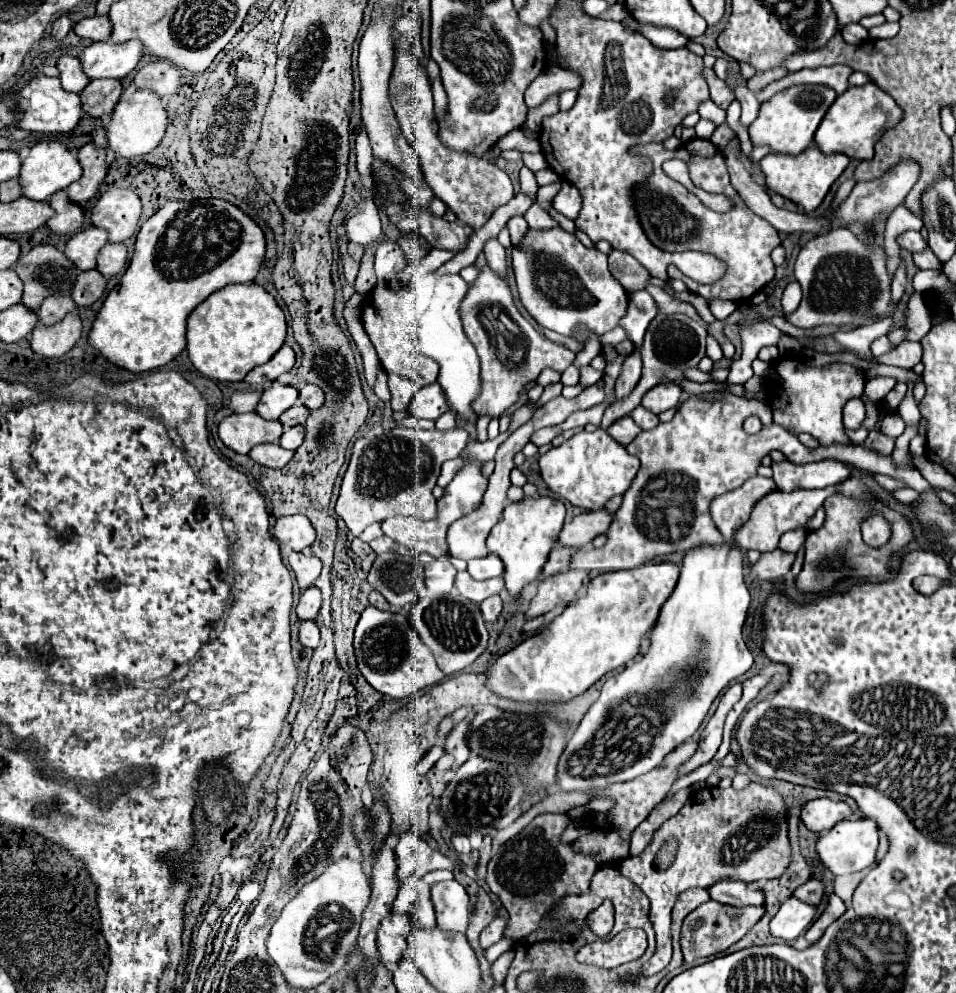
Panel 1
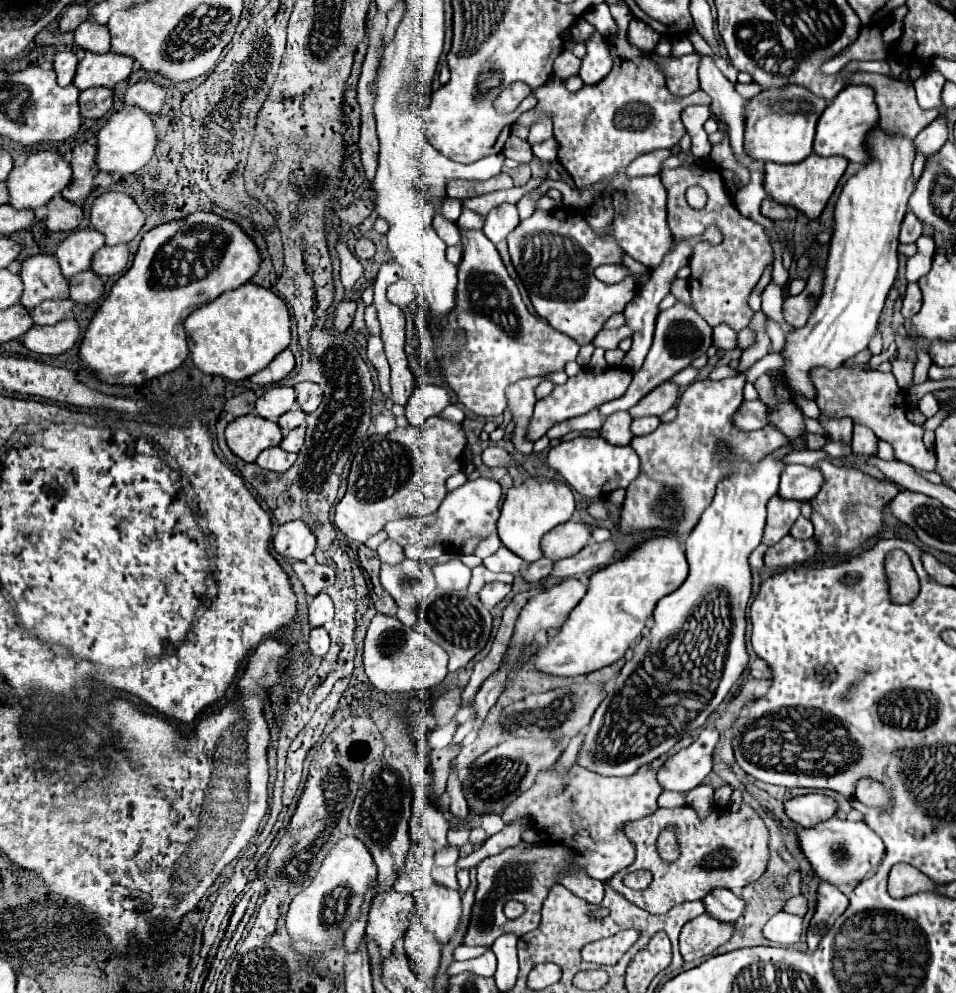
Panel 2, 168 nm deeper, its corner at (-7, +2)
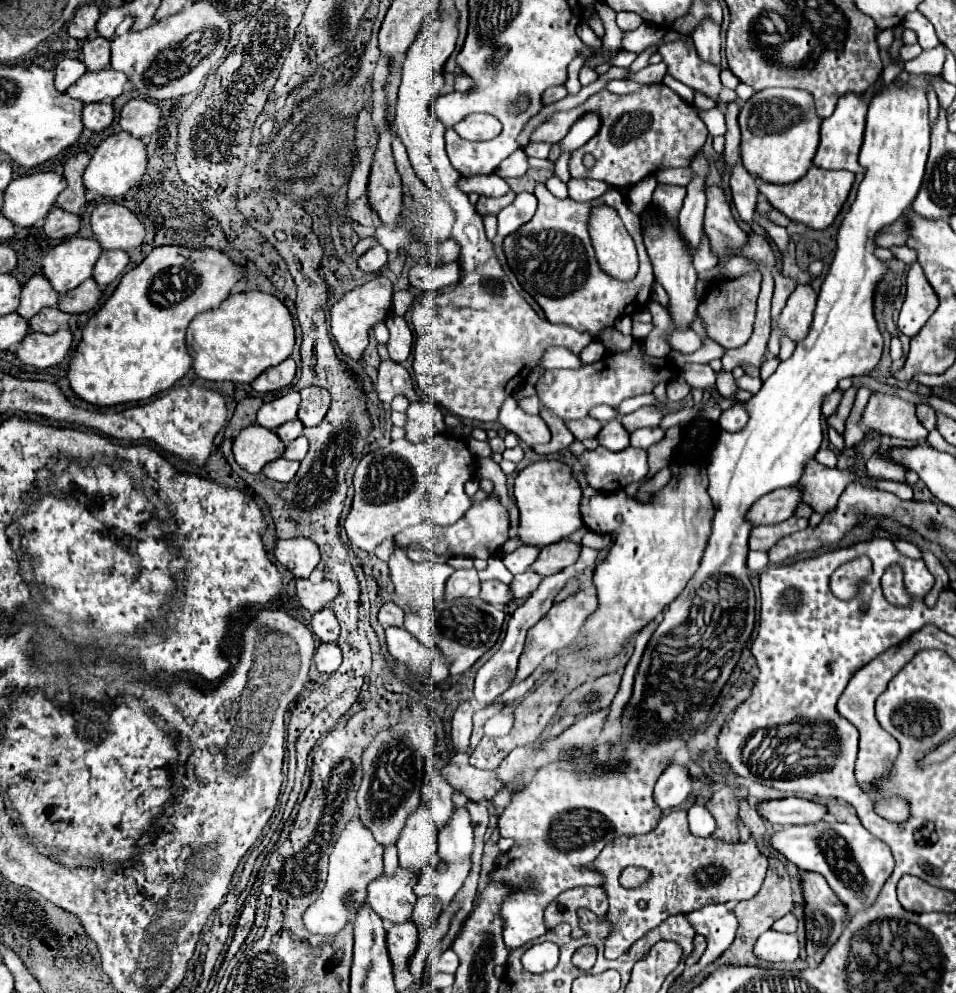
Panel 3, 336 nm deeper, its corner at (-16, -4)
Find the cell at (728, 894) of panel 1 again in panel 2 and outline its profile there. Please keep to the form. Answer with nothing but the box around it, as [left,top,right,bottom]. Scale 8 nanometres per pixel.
[701,889,743,923]

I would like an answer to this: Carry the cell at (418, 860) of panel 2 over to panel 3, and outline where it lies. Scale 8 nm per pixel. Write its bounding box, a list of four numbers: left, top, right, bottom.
[396,807,438,875]

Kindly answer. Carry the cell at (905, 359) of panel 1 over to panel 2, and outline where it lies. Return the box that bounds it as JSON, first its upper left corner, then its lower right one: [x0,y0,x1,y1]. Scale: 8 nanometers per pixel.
[893,359,913,389]

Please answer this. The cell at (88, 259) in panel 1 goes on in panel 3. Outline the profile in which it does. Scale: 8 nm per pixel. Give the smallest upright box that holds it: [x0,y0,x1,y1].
[42,237,102,295]

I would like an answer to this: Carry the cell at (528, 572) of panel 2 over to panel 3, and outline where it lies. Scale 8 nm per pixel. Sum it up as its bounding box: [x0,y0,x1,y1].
[510,571,542,599]

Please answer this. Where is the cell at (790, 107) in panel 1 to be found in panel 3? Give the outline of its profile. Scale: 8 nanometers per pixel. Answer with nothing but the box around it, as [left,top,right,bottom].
[738,89,822,183]

